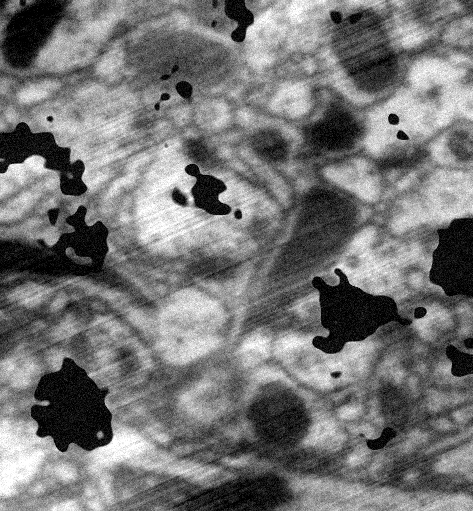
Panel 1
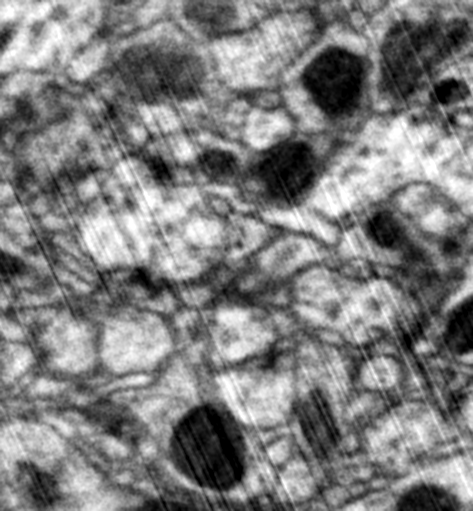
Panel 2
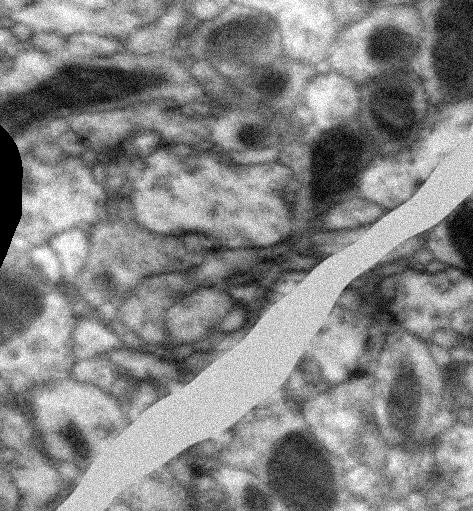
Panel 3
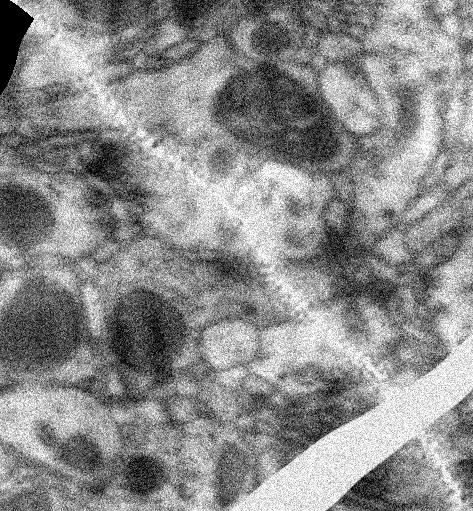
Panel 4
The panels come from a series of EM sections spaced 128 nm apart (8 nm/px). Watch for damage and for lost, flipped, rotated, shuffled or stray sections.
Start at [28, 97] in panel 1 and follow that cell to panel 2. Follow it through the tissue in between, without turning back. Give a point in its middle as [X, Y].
[33, 85]

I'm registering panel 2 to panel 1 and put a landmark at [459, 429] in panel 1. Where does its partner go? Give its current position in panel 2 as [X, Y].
[384, 480]

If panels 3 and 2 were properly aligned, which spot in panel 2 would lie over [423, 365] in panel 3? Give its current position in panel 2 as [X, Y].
[344, 359]

